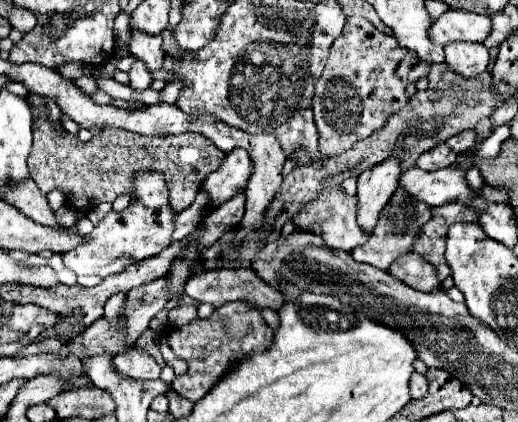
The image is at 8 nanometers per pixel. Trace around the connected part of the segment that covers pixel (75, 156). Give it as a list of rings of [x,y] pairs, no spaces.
[[[35,94],[35,96],[29,98],[29,102],[31,102],[31,112],[37,116],[33,120],[35,142],[33,142],[29,160],[27,160],[31,178],[35,180],[35,184],[39,186],[39,190],[43,194],[59,188],[67,198],[73,198],[73,200],[67,200],[73,208],[89,208],[89,206],[95,206],[95,204],[101,204],[101,202],[113,202],[121,194],[131,194],[129,190],[131,190],[133,174],[137,170],[143,170],[143,168],[155,168],[155,170],[161,170],[165,174],[167,188],[171,192],[171,208],[175,212],[183,212],[195,200],[203,180],[213,170],[217,170],[221,166],[223,158],[225,158],[225,152],[221,152],[209,138],[195,134],[195,132],[185,132],[185,134],[179,134],[179,136],[141,136],[141,134],[135,134],[135,132],[119,130],[119,128],[103,128],[101,134],[95,134],[91,138],[91,142],[83,144],[75,134],[63,136],[53,128],[53,124],[47,118],[49,112],[47,112],[45,100],[41,96]]]

